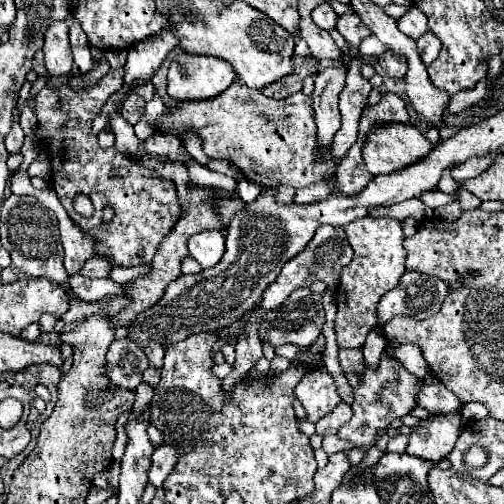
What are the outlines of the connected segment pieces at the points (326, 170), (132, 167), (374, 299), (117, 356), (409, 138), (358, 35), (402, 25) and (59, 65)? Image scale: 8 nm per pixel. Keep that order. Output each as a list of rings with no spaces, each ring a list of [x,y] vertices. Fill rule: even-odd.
[[[234,82],[226,94],[206,102],[184,102],[158,120],[168,134],[194,130],[204,140],[204,152],[210,158],[222,158],[236,164],[242,174],[260,186],[306,188],[334,172],[330,150],[326,162],[314,162],[314,112],[312,98],[298,92],[284,100],[270,100],[260,90],[246,90]]]
[[[124,68],[110,70],[94,86],[84,90],[74,90],[70,84],[58,88],[44,86],[34,98],[34,114],[38,120],[36,134],[42,146],[46,146],[52,162],[52,188],[56,190],[60,204],[64,206],[72,222],[84,232],[90,230],[90,226],[96,230],[96,256],[104,256],[112,264],[132,268],[144,266],[154,258],[160,242],[180,220],[182,206],[176,184],[172,180],[162,178],[158,172],[142,168],[136,158],[126,158],[126,154],[118,152],[116,148],[100,148],[96,136],[92,134],[94,118],[108,102],[108,98],[124,86],[124,74]],[[120,166],[128,168],[128,176],[112,176],[112,170]],[[78,192],[88,194],[94,204],[94,214],[90,218],[84,218],[74,210],[73,200]],[[106,206],[114,210],[114,218],[110,222],[102,220],[102,210]]]
[[[360,218],[344,226],[344,232],[354,250],[354,258],[342,268],[336,290],[336,344],[338,348],[362,348],[368,332],[376,328],[376,304],[386,292],[398,286],[400,276],[406,270],[406,250],[402,246],[404,232],[394,218]]]
[[[116,338],[106,352],[106,372],[110,380],[122,388],[134,390],[142,382],[142,372],[148,368],[144,350],[130,338]]]
[[[412,124],[386,126],[386,130],[378,132],[380,134],[370,134],[366,150],[362,150],[366,168],[374,176],[392,174],[410,164],[418,164],[434,150],[434,144]]]
[[[356,14],[340,16],[336,30],[344,36],[346,44],[350,44],[350,46],[354,46],[354,48],[358,48],[360,42],[362,42],[366,36],[372,34],[372,30],[370,30],[368,26],[364,26]]]
[[[412,6],[400,20],[398,20],[398,30],[402,30],[406,36],[410,36],[412,40],[418,40],[422,34],[428,32],[428,22],[426,16]]]
[[[52,22],[46,30],[44,66],[50,76],[64,76],[72,70],[72,50],[68,42],[68,24]]]

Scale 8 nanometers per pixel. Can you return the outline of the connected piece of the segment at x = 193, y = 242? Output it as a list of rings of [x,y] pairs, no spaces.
[[[206,230],[204,234],[196,234],[188,242],[188,250],[202,268],[212,268],[220,262],[224,254],[224,234],[218,230]]]

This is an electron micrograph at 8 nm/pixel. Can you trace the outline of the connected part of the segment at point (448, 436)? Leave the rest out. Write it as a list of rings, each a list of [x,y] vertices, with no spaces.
[[[460,410],[450,414],[432,414],[412,428],[406,454],[418,456],[428,462],[440,462],[450,454],[462,430],[464,420]]]

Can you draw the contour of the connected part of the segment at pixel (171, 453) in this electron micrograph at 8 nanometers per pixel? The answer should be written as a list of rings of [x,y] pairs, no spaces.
[[[166,444],[166,446],[156,448],[154,458],[152,458],[152,468],[148,474],[148,482],[152,486],[160,488],[176,464],[178,464],[178,448],[176,446]]]

